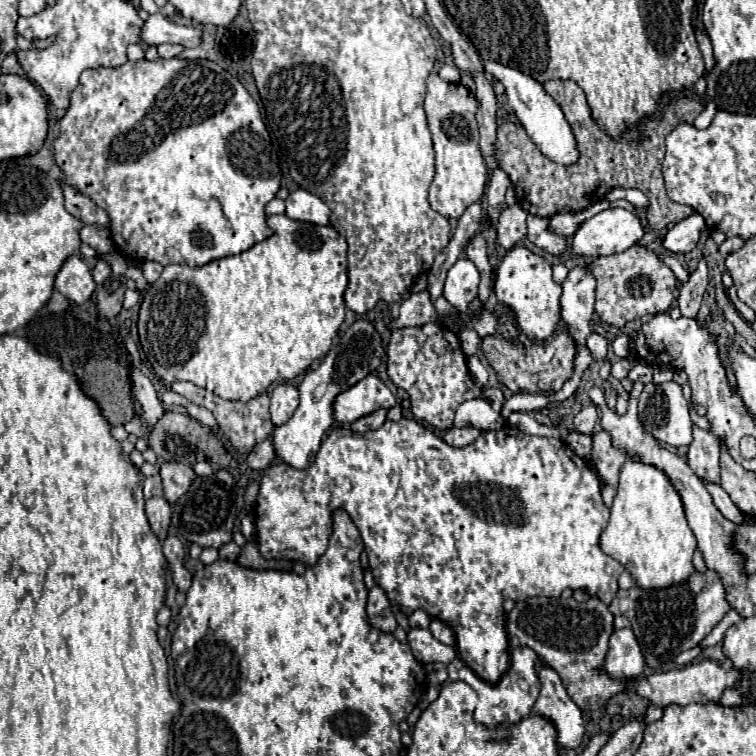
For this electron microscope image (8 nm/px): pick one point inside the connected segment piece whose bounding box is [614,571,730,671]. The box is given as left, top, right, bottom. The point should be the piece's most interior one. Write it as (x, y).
(665, 622)

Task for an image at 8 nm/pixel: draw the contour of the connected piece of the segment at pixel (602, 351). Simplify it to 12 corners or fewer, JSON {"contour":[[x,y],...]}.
{"contour":[[592,333],[586,347],[596,361],[606,357],[608,341]]}

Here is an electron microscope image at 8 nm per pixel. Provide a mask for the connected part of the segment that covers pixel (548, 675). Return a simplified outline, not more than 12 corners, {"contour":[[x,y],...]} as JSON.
{"contour":[[538,667],[534,713],[556,727],[556,743],[576,749],[584,737],[580,707],[560,675]]}

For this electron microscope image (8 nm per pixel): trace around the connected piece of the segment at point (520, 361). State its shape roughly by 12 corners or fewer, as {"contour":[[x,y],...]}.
{"contour":[[512,319],[482,339],[488,363],[512,393],[558,391],[572,377],[568,331],[512,345]]}

